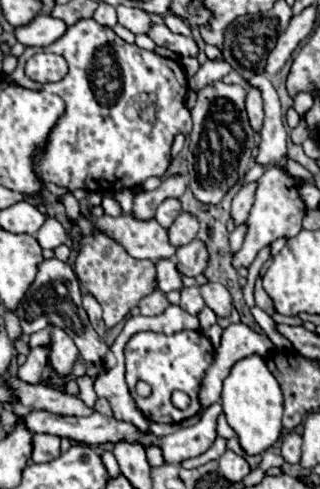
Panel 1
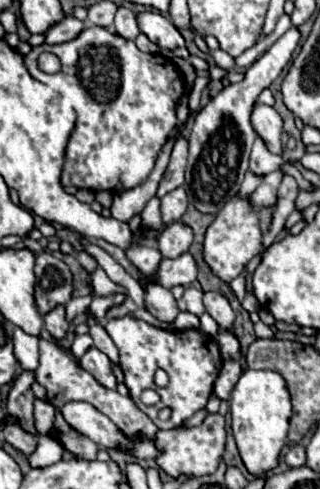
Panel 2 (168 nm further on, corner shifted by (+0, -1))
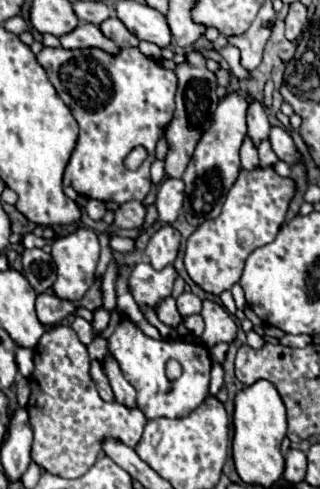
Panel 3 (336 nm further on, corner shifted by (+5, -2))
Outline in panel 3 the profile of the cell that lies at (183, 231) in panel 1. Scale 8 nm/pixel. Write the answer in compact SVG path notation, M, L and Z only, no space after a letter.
M162 226L158 232L152 234L144 252L150 258L150 264L156 270L162 270L164 266L174 262L178 250L180 250L180 232L174 230L172 226Z

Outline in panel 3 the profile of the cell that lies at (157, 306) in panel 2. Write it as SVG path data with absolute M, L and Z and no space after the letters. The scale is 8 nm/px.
M172 296L164 298L164 302L158 304L156 314L158 314L158 318L160 318L166 326L172 326L172 328L176 328L176 326L182 322L182 316L180 316L178 310L176 310L176 300L174 300Z

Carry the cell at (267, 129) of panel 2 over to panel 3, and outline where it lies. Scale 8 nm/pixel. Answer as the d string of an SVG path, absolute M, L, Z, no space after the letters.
M272 126L268 140L270 140L270 146L272 146L274 154L276 154L280 160L284 160L284 162L288 162L288 164L298 162L296 146L294 146L290 134L288 134L284 128L280 128L280 126Z

